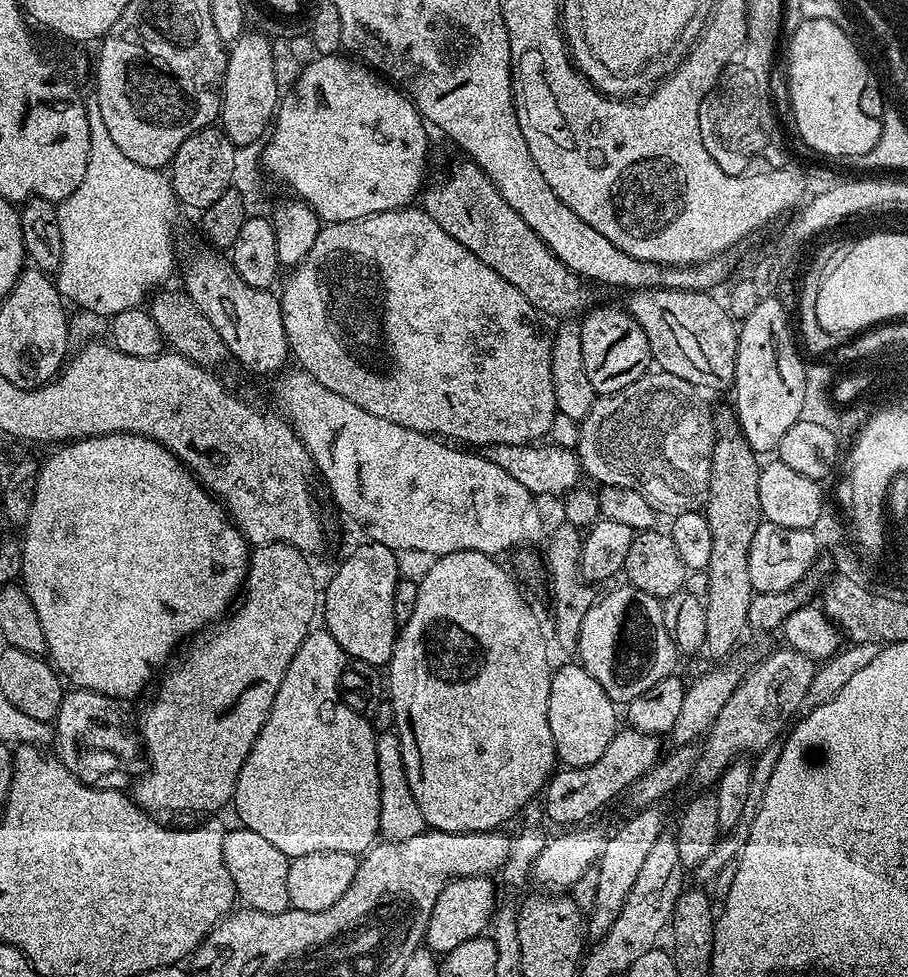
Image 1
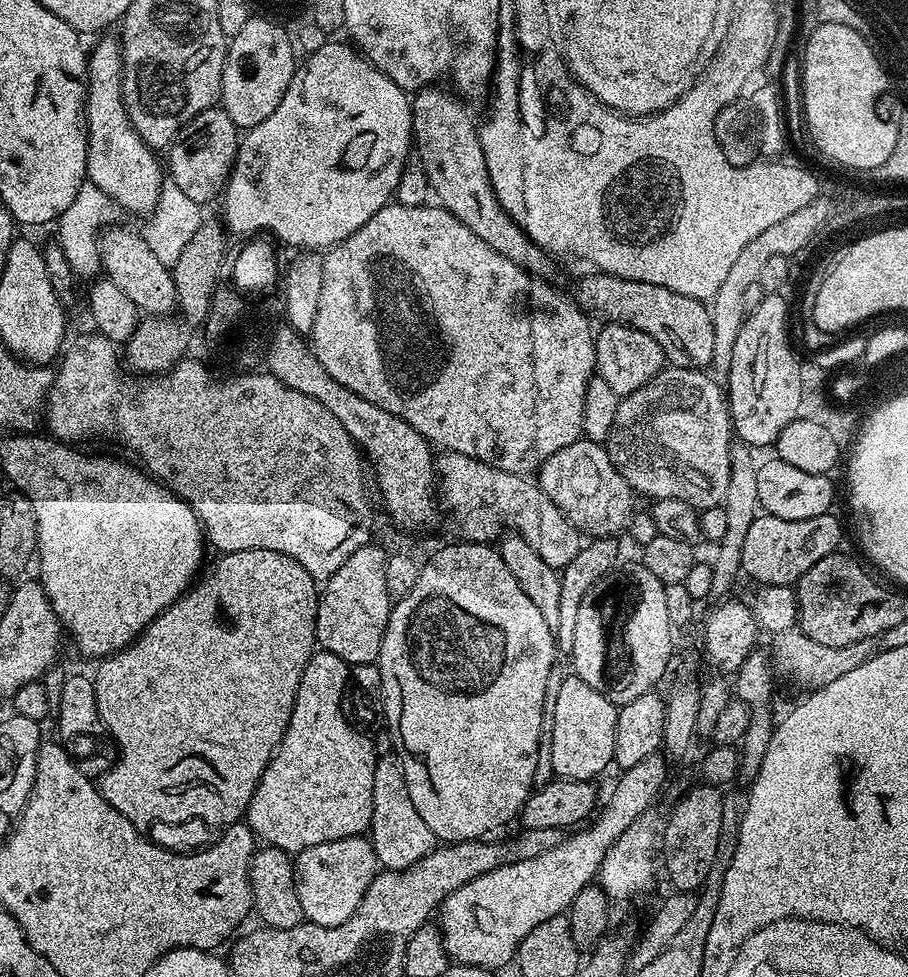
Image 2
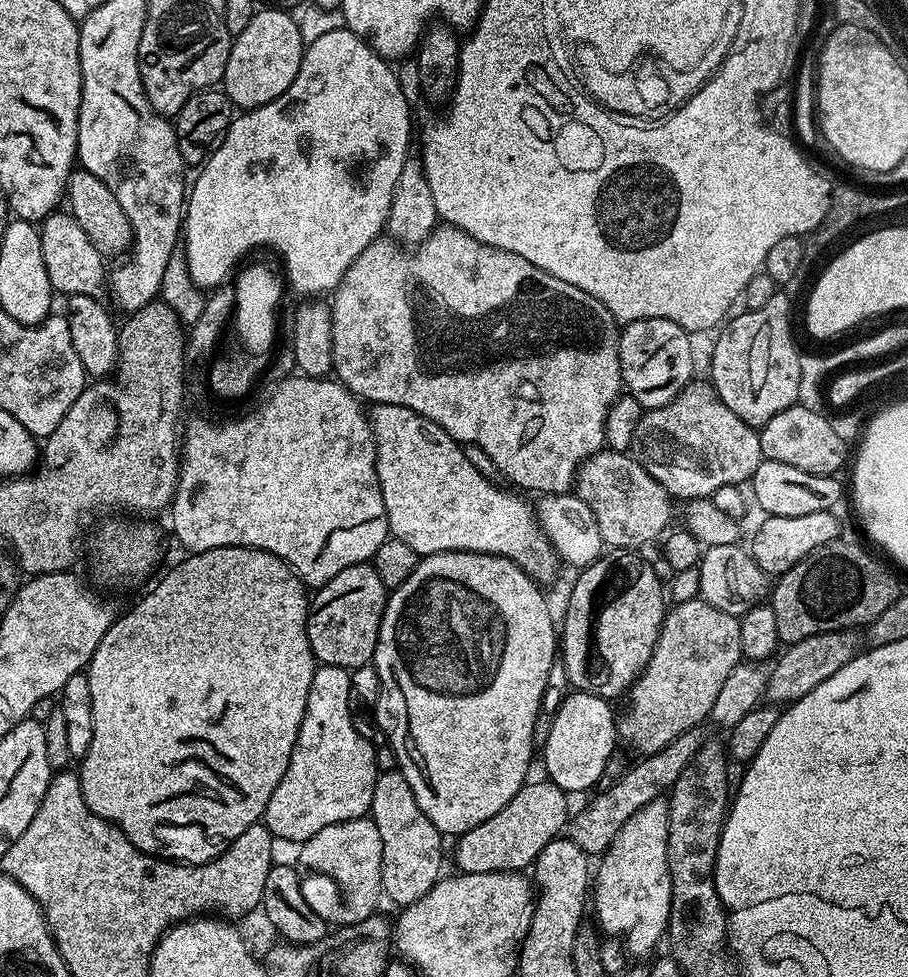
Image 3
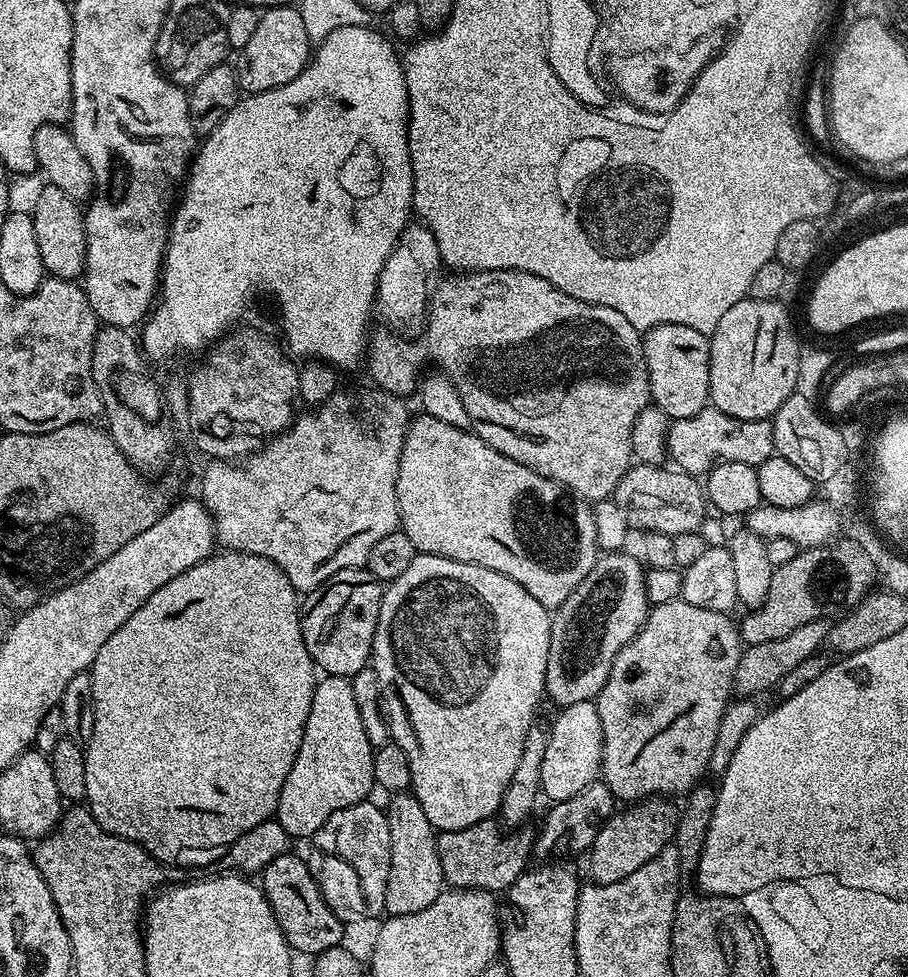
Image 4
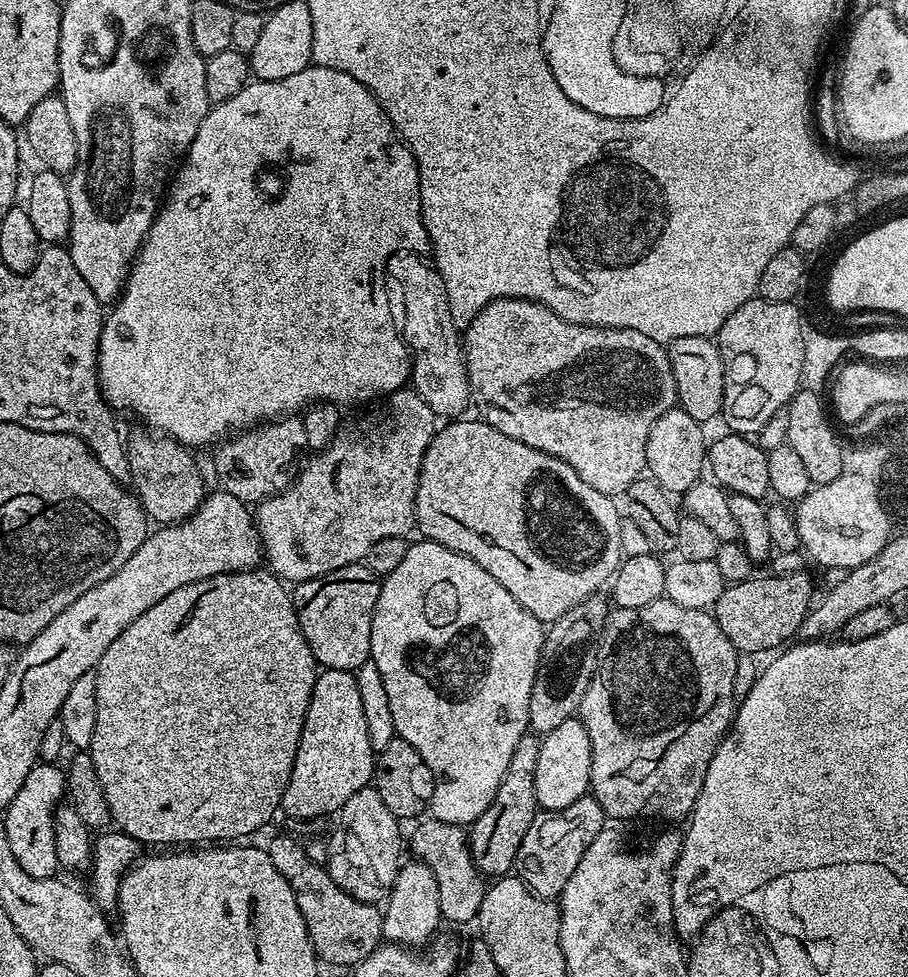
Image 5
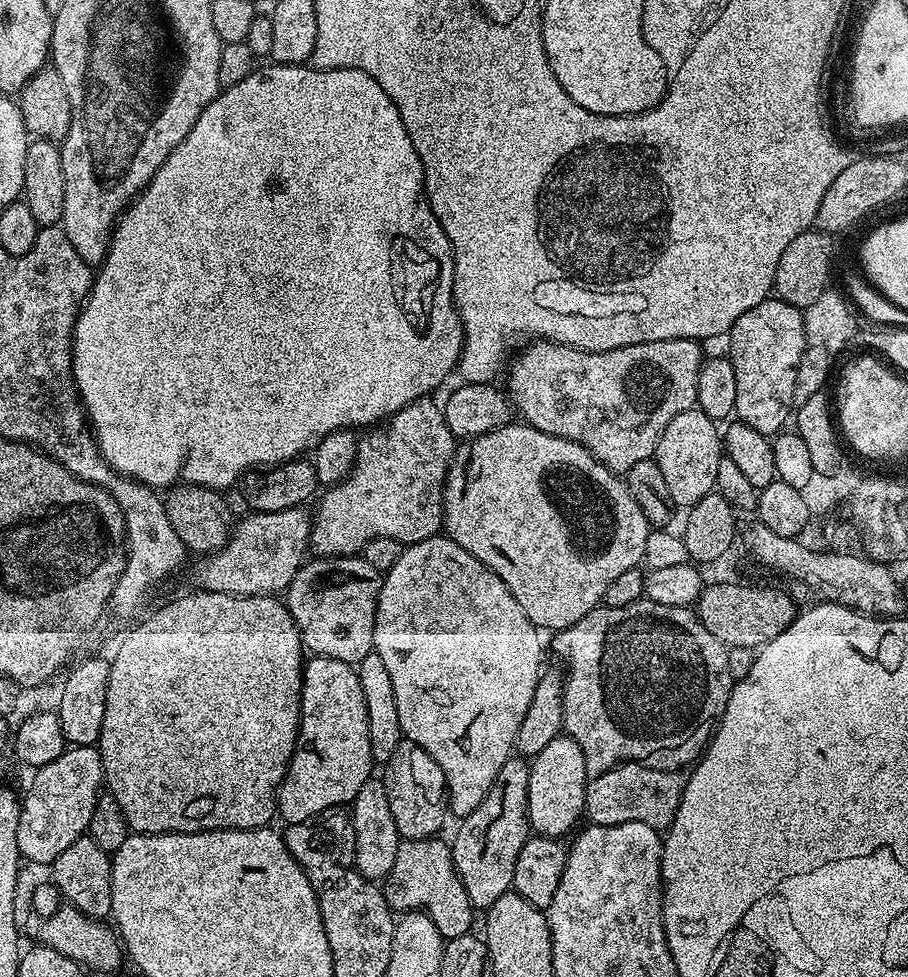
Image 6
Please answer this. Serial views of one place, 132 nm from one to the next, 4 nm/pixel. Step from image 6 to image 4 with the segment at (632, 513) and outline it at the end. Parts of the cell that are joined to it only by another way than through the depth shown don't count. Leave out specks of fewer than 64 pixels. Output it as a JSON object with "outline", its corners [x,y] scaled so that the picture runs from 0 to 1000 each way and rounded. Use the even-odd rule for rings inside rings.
{"outline":[[[459,426],[459,430],[457,427],[449,435],[436,489],[439,544],[456,555],[459,566],[548,583],[548,588],[566,592],[575,604],[584,604],[599,622],[617,622],[619,616],[632,608],[637,596],[650,588],[659,572],[656,532],[651,523],[644,522],[634,528],[635,517],[626,501],[575,477],[575,473],[548,465],[544,456],[531,452],[531,448],[519,441],[491,436],[491,432],[482,432],[477,426]]]}

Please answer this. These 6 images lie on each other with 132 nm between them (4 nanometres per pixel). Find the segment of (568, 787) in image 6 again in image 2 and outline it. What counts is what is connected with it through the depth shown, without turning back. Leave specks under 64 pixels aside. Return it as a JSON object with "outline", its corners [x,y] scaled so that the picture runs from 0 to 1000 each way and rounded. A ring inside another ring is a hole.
{"outline":[[[632,690],[611,701],[610,715],[606,721],[606,753],[608,749],[608,786],[613,795],[618,798],[646,798],[655,799],[660,790],[665,790],[675,781],[676,772],[676,743],[678,742],[680,722],[674,721],[654,702],[645,702],[641,694]]]}

